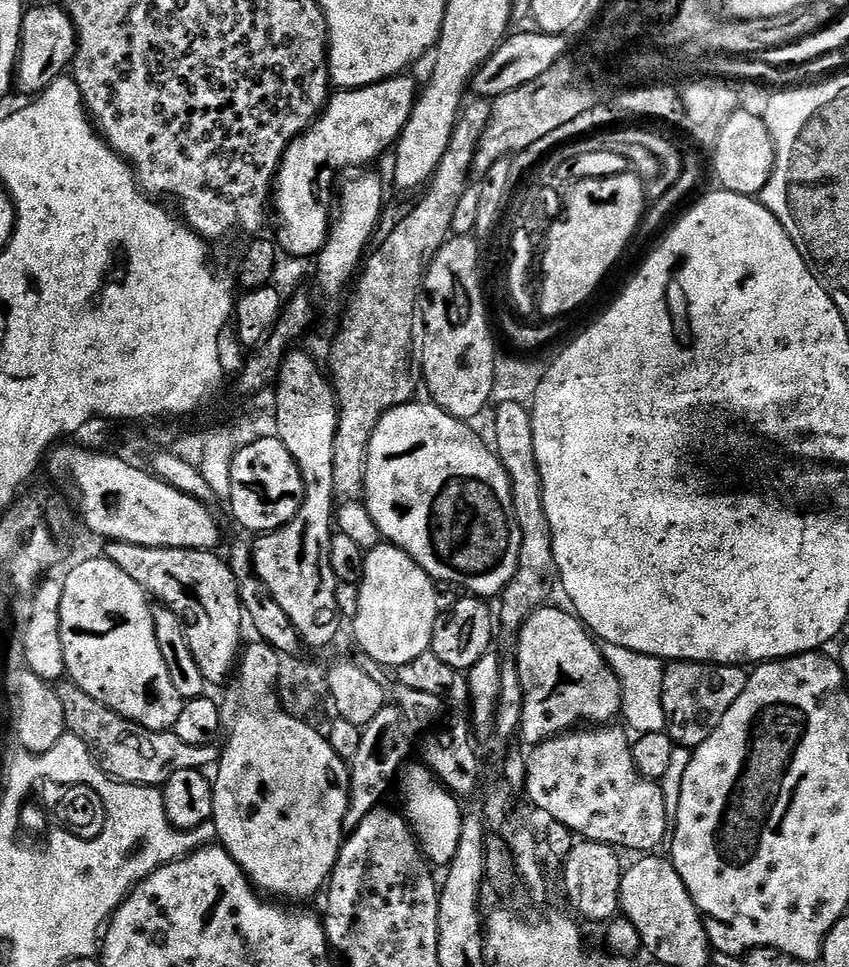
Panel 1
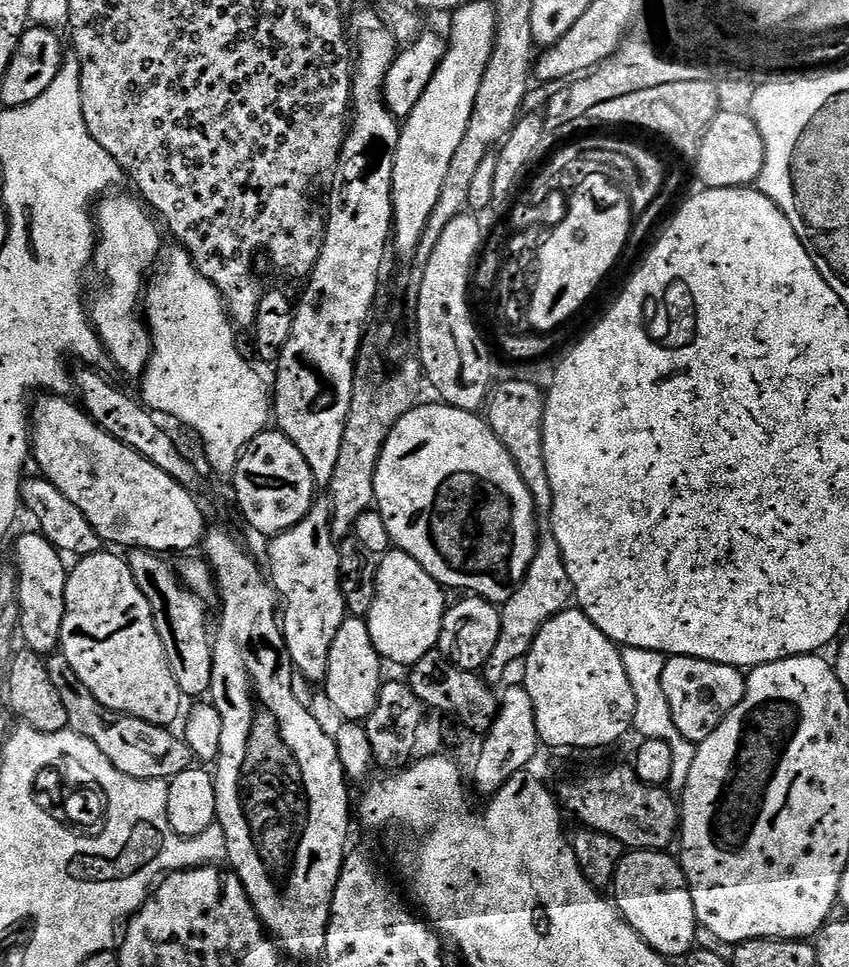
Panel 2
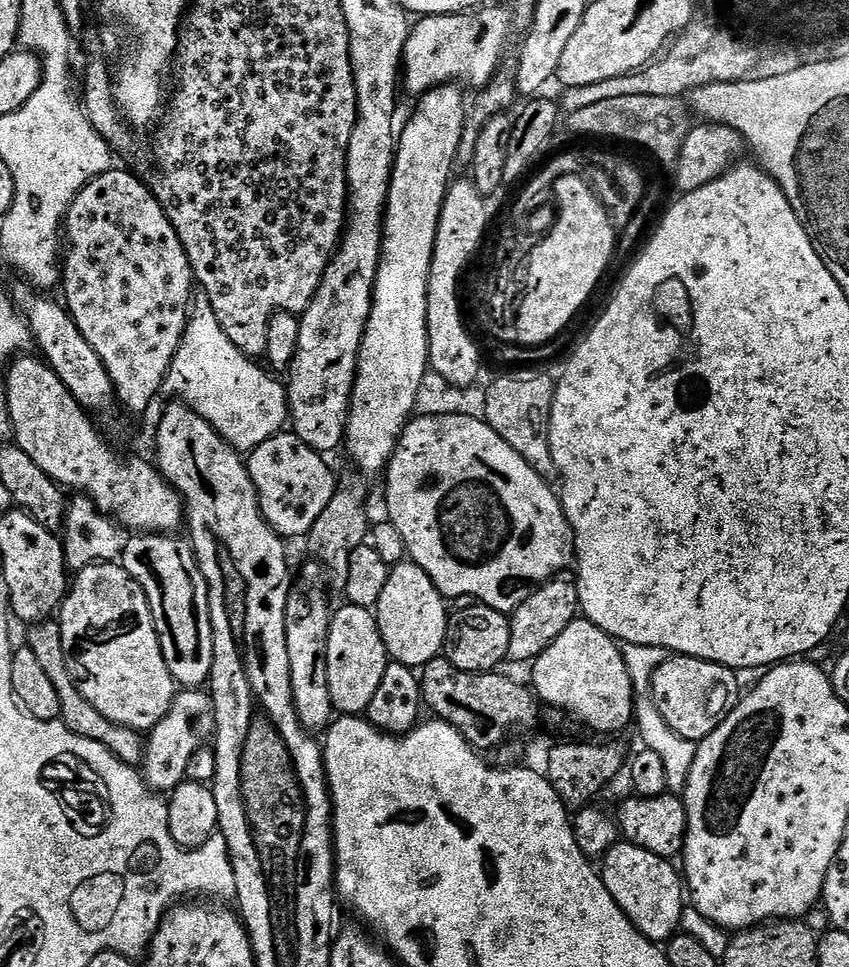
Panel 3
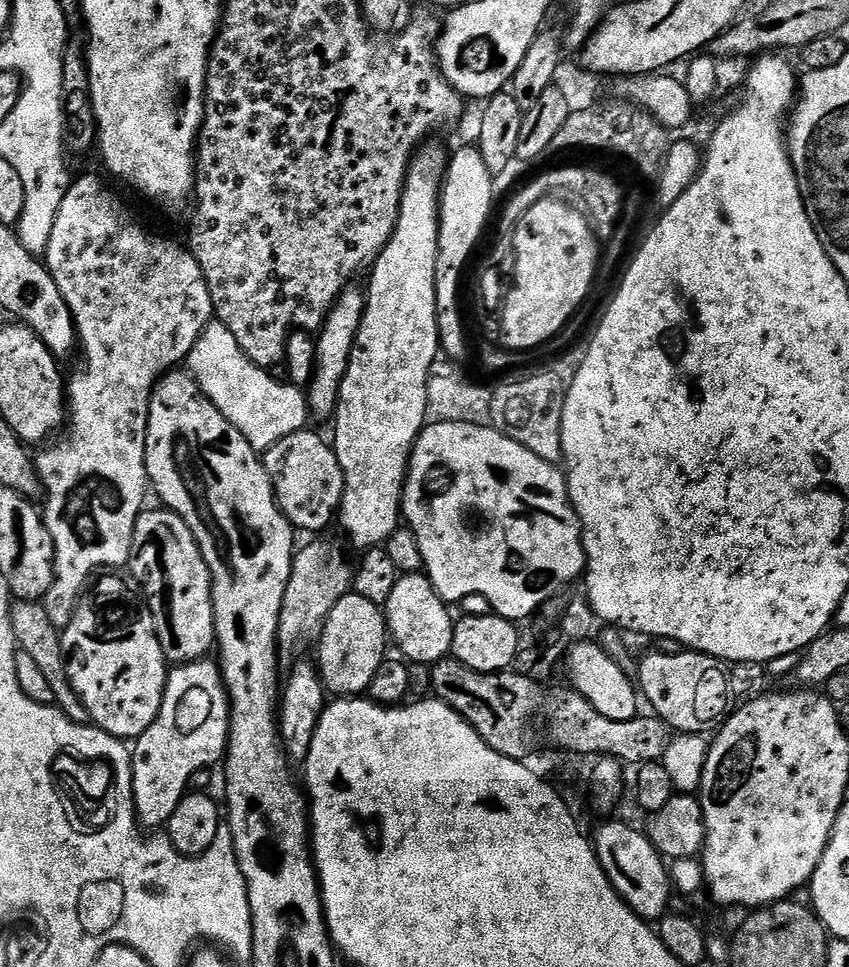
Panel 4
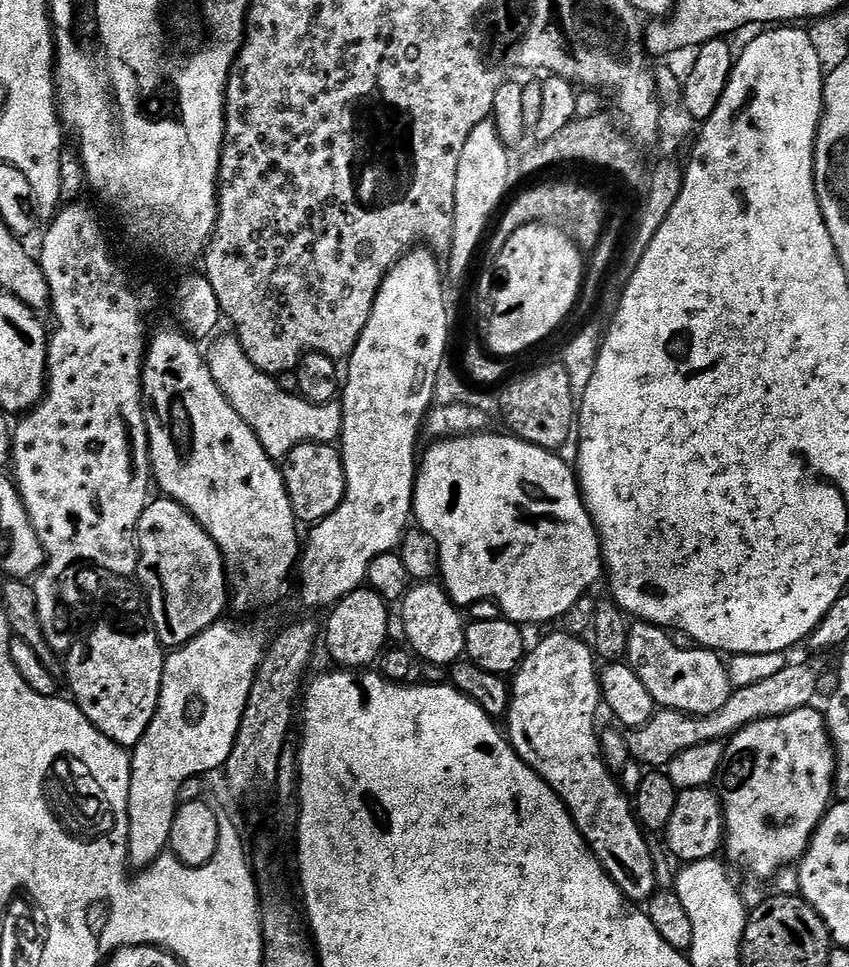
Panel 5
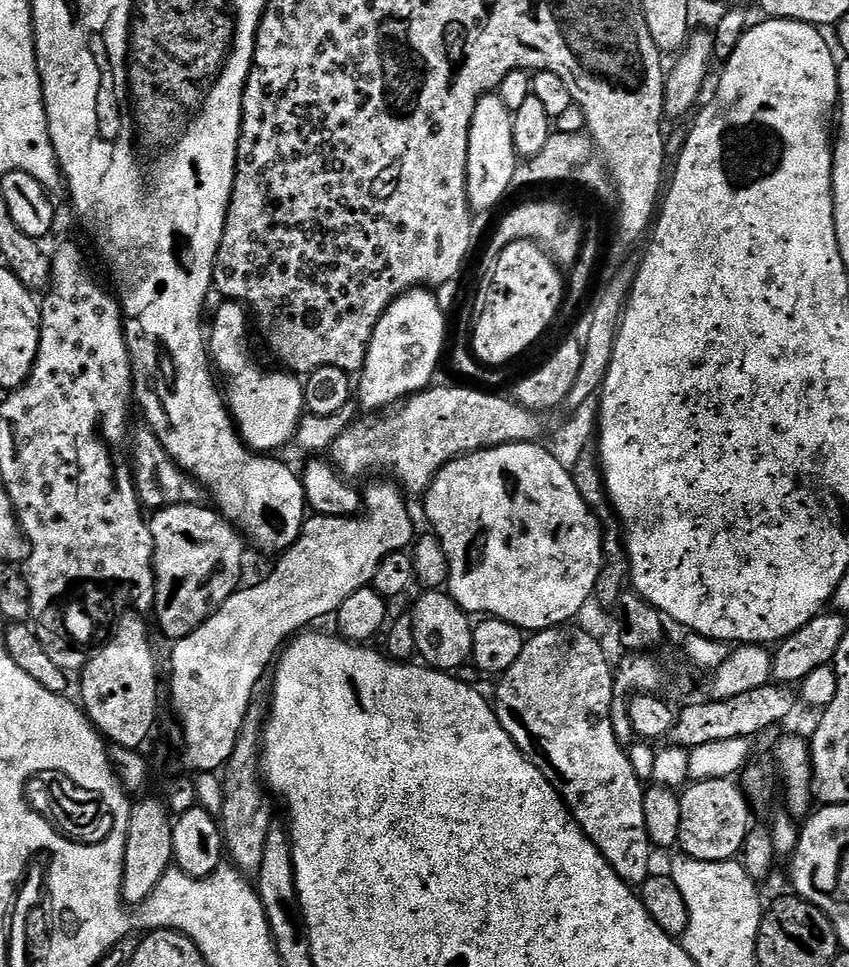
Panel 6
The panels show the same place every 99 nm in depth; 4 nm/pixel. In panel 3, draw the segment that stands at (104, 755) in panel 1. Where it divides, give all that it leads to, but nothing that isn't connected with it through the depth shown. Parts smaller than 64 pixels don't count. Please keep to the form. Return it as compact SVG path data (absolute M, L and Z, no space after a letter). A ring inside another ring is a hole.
M41 622L31 625L27 631L26 646L30 650L34 650L34 655L37 656L38 663L42 666L42 671L50 677L54 690L58 690L58 698L62 698L60 719L64 721L64 725L78 736L102 742L124 764L132 767L141 765L146 751L143 735L136 729L122 727L120 724L110 722L110 718L106 718L106 714L100 714L90 702L86 702L82 690L78 690L76 679L72 677L66 666L66 650L62 650L62 634L59 623Z

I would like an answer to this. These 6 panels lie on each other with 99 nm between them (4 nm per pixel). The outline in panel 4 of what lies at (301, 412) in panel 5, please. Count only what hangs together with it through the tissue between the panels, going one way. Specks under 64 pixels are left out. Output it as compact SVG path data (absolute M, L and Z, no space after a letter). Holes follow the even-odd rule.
M213 322L206 326L202 338L198 338L194 350L190 350L186 368L187 371L191 372L192 377L196 379L208 401L214 406L218 406L220 413L243 434L246 442L250 442L250 446L261 454L274 447L280 439L286 438L287 435L309 427L310 413L307 395L291 382L279 384L272 377L273 373L271 371L250 362L250 358L246 358L246 354L242 350L242 346L238 346L234 334L230 334L230 330L226 330L226 326L222 323Z

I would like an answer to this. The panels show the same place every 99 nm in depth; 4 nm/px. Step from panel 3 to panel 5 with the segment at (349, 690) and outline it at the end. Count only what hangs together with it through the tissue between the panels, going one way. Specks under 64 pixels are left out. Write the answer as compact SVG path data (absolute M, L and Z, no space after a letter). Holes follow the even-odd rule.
M367 586L355 588L349 596L343 596L327 613L328 628L323 629L323 643L328 643L333 665L344 670L364 670L375 665L385 651L388 640L389 601L382 599Z

